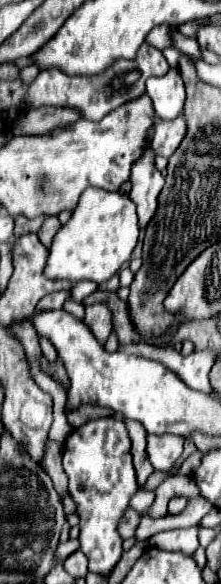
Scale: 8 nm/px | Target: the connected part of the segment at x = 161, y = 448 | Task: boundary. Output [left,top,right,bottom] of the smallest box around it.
[147,433,183,471]

